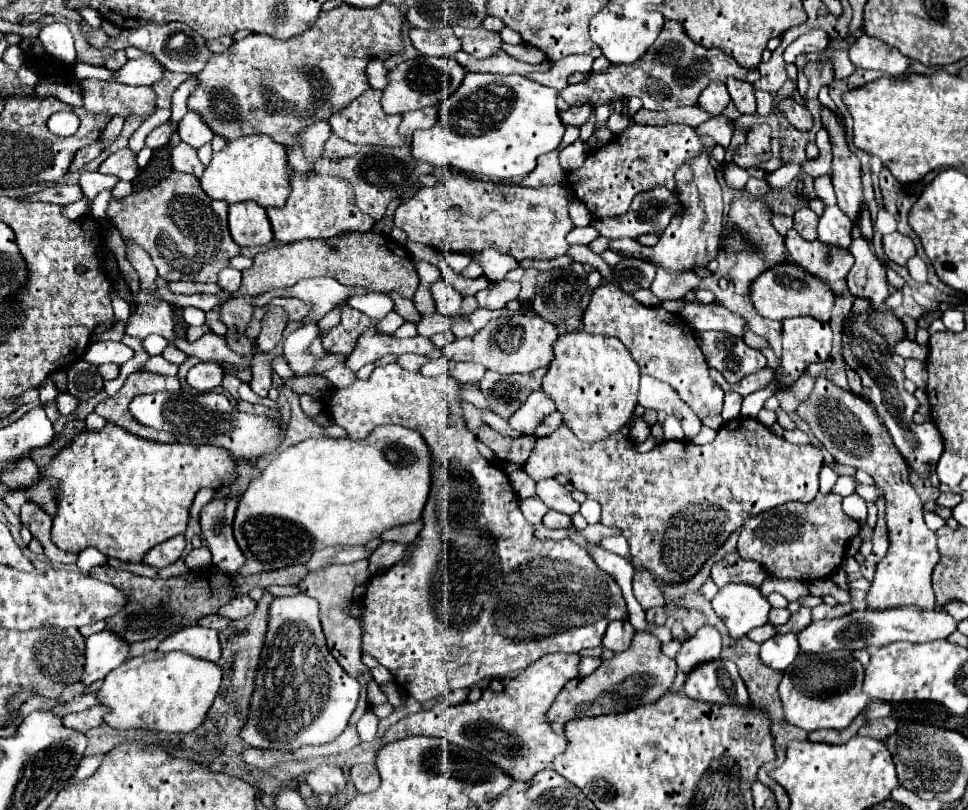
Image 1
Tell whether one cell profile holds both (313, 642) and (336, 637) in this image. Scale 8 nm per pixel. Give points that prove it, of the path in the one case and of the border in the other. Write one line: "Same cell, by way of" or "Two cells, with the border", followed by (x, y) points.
Two cells, with the border (317, 601), (320, 604), (320, 621), (327, 648), (332, 657), (335, 657), (335, 660), (339, 663), (339, 666), (349, 675)

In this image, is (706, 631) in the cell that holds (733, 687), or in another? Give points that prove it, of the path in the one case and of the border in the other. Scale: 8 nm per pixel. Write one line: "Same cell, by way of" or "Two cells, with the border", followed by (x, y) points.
Two cells, with the border (687, 675), (689, 675), (694, 669), (696, 669), (698, 665), (703, 665), (705, 664), (705, 662), (717, 661)

